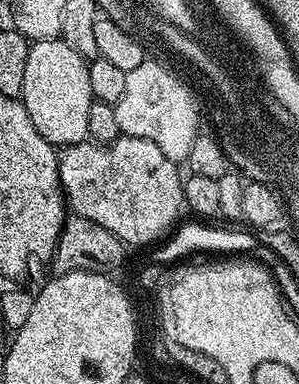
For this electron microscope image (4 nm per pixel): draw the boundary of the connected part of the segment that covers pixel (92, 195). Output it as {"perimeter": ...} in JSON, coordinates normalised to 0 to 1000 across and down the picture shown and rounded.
{"perimeter":[[[411,352],[365,372],[291,362],[217,380],[194,411],[194,453],[224,536],[258,563],[334,581],[334,591],[375,602],[375,612],[435,643],[512,641],[599,583],[595,563],[615,555],[615,461],[595,453],[595,440],[522,372]]]}

